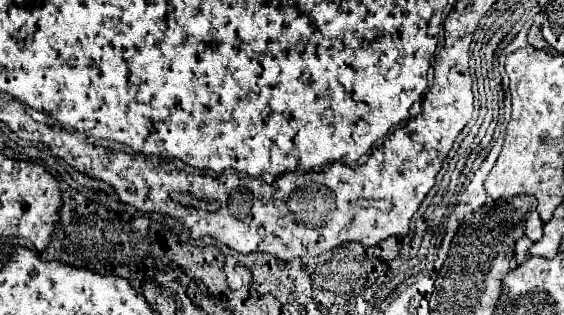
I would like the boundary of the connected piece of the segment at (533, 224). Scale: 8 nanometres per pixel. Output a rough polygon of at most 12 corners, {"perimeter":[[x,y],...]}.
{"perimeter":[[530,212],[526,220],[526,234],[538,242],[544,222],[538,212]]}

